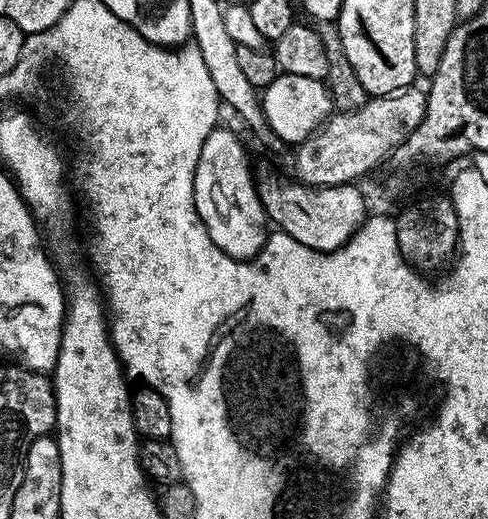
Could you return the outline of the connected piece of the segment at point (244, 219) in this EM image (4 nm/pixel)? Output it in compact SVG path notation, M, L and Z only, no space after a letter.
M218 127L207 135L195 167L193 202L203 227L207 227L207 235L211 235L211 243L227 255L237 261L248 261L265 246L265 208L257 194L255 177L249 174L249 157L231 130Z

